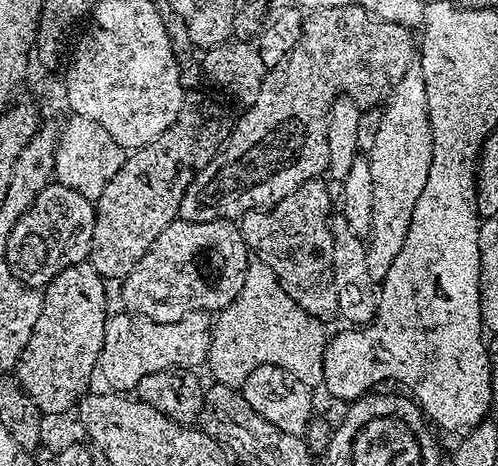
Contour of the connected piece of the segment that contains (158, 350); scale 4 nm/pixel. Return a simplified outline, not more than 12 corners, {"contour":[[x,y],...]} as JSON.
{"contour":[[208,311],[110,315],[99,357],[114,389],[209,358]]}

